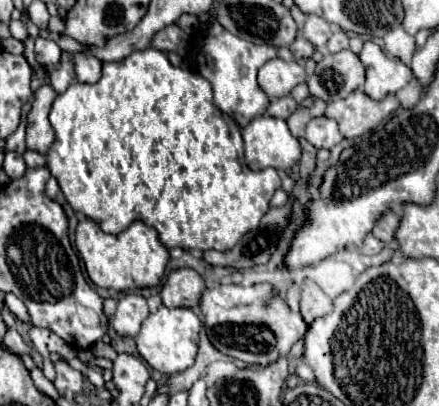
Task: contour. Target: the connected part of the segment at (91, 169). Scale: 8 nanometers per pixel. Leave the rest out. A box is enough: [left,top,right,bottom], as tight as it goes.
[47,49,281,251]

